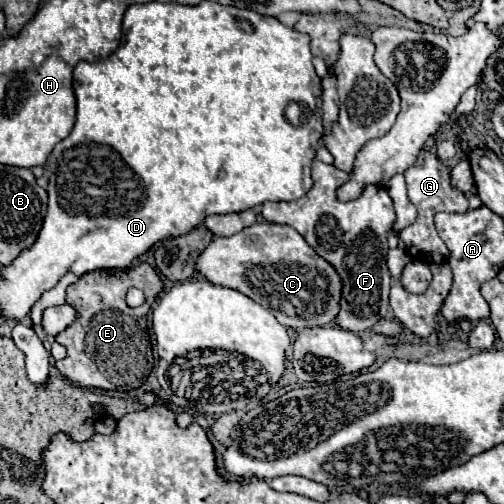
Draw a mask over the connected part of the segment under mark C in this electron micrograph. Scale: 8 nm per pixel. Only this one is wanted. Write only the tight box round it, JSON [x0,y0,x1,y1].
[196,222,342,330]

